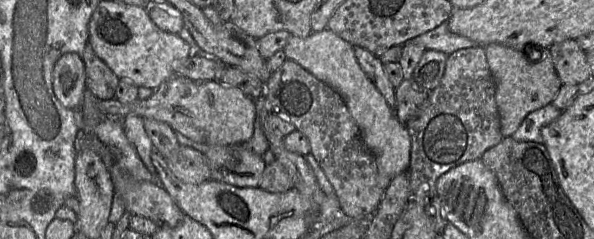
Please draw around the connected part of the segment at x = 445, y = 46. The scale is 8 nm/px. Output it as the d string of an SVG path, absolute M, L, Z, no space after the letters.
M444 22L435 29L413 38L405 44L416 44L426 50L434 50L450 55L458 50L478 46L474 41L452 33Z

